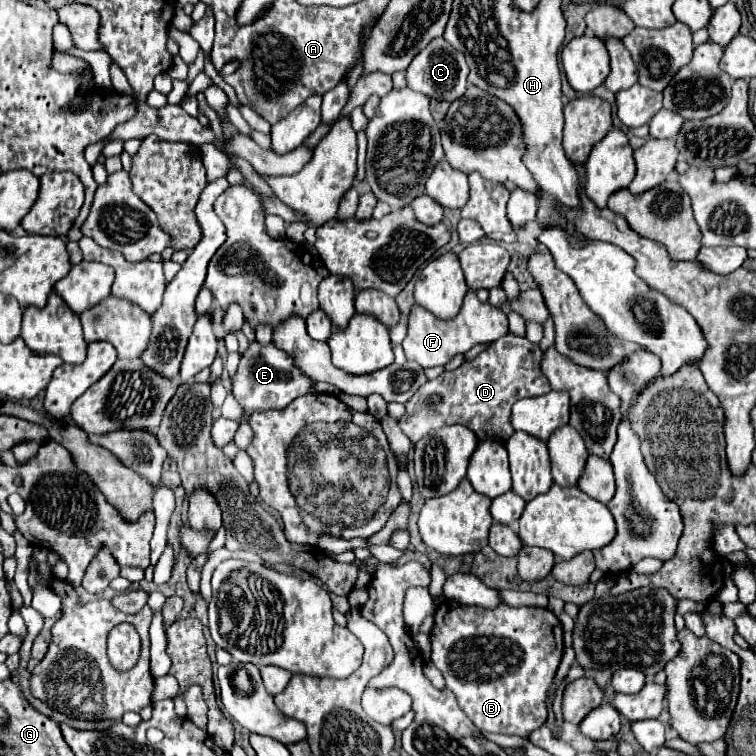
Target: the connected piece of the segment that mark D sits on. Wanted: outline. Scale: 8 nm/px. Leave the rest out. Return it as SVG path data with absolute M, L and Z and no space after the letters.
M508 332L504 338L496 340L484 352L480 352L474 360L464 362L456 370L448 370L436 380L426 382L408 402L406 412L398 418L398 426L410 438L410 442L418 442L424 434L438 430L448 424L464 424L472 428L478 440L500 440L508 442L514 434L510 424L510 408L514 402L522 398L548 394L550 382L544 378L540 370L542 350L538 344Z

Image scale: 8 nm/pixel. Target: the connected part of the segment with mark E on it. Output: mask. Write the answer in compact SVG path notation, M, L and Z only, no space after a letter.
M258 340L250 342L246 352L240 354L240 364L236 374L230 378L230 384L236 402L242 404L244 420L248 420L250 414L254 414L254 410L282 410L292 400L316 392L312 390L316 382L312 382L312 378L304 378L304 374L300 374L300 370L292 366L292 358L288 358L284 350L280 350L274 342L264 346Z

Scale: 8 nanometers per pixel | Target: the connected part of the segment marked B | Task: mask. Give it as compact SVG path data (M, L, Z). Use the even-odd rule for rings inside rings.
M444 600L434 614L432 662L442 672L446 688L454 692L458 706L466 716L482 730L496 734L528 736L532 730L546 722L546 692L554 680L558 664L562 660L562 624L546 608L514 608L498 606L496 610L484 610L478 606L466 606L456 600Z

